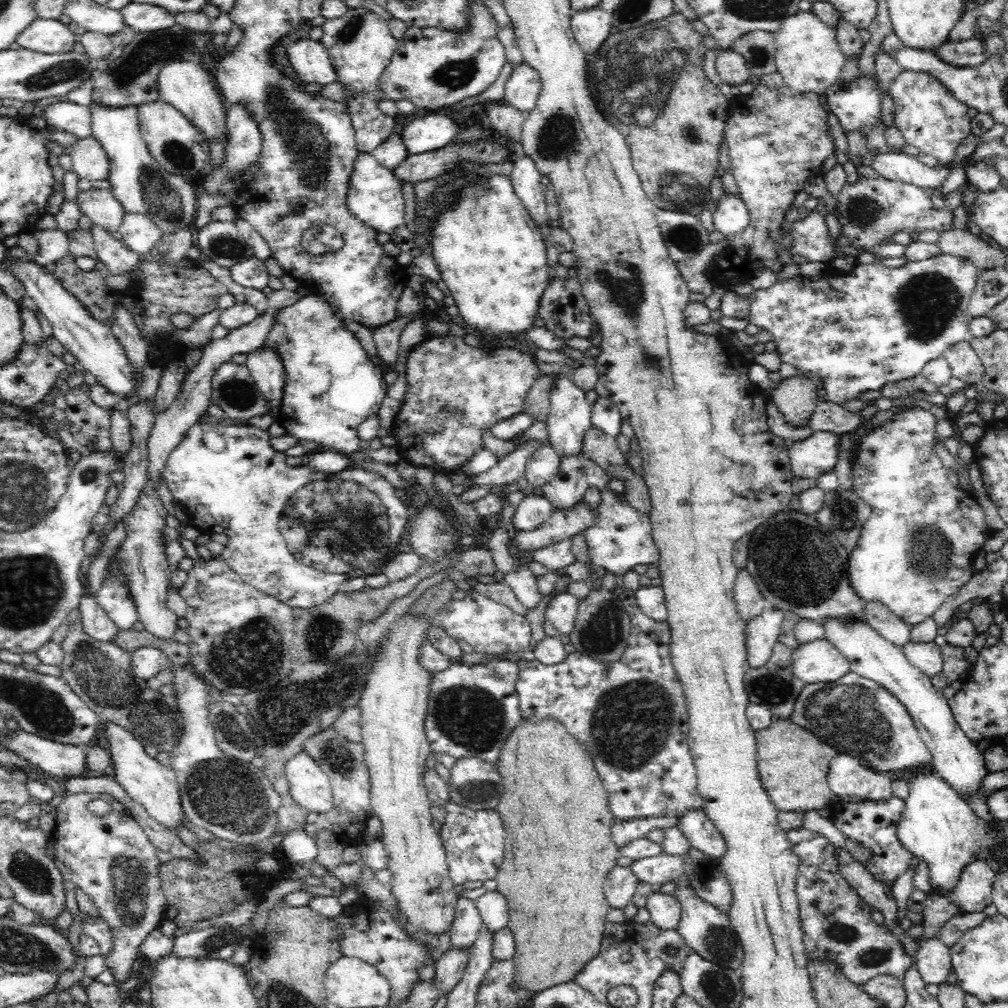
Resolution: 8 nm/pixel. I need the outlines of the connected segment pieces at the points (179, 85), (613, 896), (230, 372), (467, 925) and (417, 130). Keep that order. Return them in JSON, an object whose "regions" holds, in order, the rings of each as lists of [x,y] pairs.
{"regions":[[[[174,60],[158,71],[158,96],[179,110],[206,137],[206,143],[228,142],[226,120],[227,109],[220,91],[210,80],[210,74],[200,64],[187,60]]],[[[616,865],[608,872],[603,890],[612,908],[624,908],[632,901],[639,880],[629,866]]],[[[231,360],[221,364],[212,377],[211,385],[211,400],[222,408],[229,419],[247,422],[256,416],[271,414],[270,405],[246,364]]],[[[460,896],[455,906],[455,919],[447,932],[452,947],[470,947],[484,926],[476,903]]],[[[437,112],[414,118],[403,130],[400,136],[407,152],[416,155],[444,148],[460,134],[454,116]]]]}

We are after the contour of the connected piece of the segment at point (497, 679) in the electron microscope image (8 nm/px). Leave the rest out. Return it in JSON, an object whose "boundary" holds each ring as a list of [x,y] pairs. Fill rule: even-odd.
{"boundary":[[[506,660],[474,666],[451,663],[448,668],[433,674],[424,720],[432,753],[448,754],[457,760],[478,758],[496,765],[506,738],[523,721],[515,688],[518,676],[517,662]]]}

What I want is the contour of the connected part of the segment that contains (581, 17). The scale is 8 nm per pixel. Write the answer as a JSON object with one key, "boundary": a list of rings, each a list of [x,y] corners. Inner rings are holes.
{"boundary":[[[600,7],[573,11],[570,27],[574,31],[574,39],[588,55],[594,55],[610,36],[613,15]]]}

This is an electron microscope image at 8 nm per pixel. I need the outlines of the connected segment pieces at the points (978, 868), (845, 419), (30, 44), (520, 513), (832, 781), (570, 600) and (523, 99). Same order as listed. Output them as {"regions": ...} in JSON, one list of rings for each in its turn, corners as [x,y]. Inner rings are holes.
{"regions":[[[[972,860],[962,869],[958,884],[945,897],[962,912],[982,912],[993,903],[994,870],[981,860]]],[[[826,400],[818,401],[807,426],[810,426],[814,432],[834,432],[834,434],[843,435],[855,431],[863,422],[860,412],[850,412],[841,404]]],[[[40,18],[31,22],[15,40],[20,48],[44,54],[70,52],[76,35],[60,19]]],[[[542,494],[526,495],[517,506],[512,522],[518,531],[530,532],[546,522],[554,510],[556,508]]],[[[848,754],[830,760],[827,782],[835,796],[851,800],[886,800],[893,795],[887,774],[862,766],[859,759]]],[[[556,593],[549,601],[545,618],[552,623],[560,636],[569,636],[575,628],[578,598],[570,593]]],[[[522,62],[514,68],[505,83],[504,102],[516,110],[528,113],[536,106],[541,86],[539,73]]]]}

